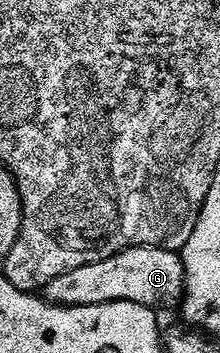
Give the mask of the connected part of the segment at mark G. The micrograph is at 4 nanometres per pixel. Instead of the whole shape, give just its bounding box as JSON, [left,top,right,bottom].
[43,247,185,309]

